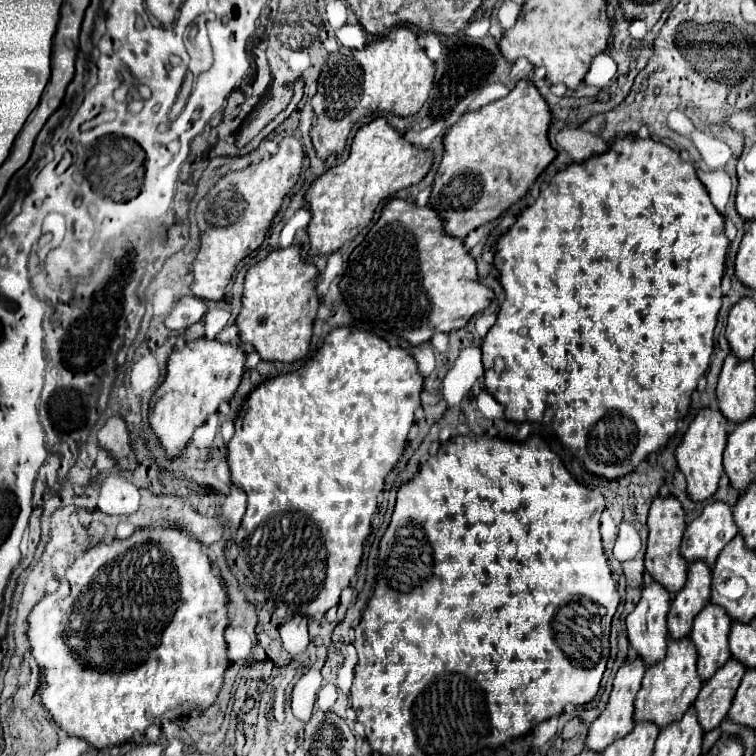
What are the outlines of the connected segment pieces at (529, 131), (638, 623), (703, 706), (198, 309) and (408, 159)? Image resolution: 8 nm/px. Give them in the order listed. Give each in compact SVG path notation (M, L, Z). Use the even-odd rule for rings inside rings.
M520 80L508 96L482 106L480 110L464 114L456 126L452 126L444 136L444 152L438 172L434 176L430 206L442 220L442 228L452 238L464 238L474 228L498 218L506 208L518 202L526 190L532 186L536 176L554 160L556 152L548 144L548 124L550 110L546 100L528 80Z
M650 582L642 588L640 602L626 618L628 640L648 666L656 662L656 658L664 658L668 636L666 616L670 610L670 598L672 596L662 584Z
M730 658L722 668L716 670L716 674L710 680L702 684L702 690L694 700L694 708L706 732L716 728L728 714L730 702L734 698L736 688L740 686L744 672L746 670L742 662L736 662L736 658Z
M184 296L184 298L178 300L178 304L172 308L172 312L166 316L164 326L168 330L174 330L174 332L186 330L192 324L200 322L202 316L204 316L204 312L206 312L204 300L198 300L194 296Z
M376 118L362 126L354 140L350 156L318 176L304 194L304 206L310 212L308 238L310 256L332 254L350 242L374 216L374 210L382 200L390 198L394 192L418 184L432 166L432 152L416 150L408 144L384 118Z

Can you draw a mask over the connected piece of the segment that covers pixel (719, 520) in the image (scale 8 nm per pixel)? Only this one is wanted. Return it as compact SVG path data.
M722 500L712 502L688 524L682 540L682 556L688 562L704 560L708 566L714 566L722 548L736 534L738 530L732 518L732 508Z

